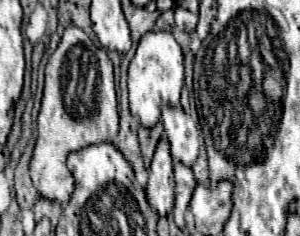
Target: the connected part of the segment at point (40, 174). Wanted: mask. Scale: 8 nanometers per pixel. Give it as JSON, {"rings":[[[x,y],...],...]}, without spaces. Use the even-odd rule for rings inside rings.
{"rings":[[[70,22],[46,64],[46,86],[38,114],[38,142],[30,160],[30,176],[40,196],[66,204],[74,192],[74,176],[66,166],[68,154],[90,144],[112,142],[116,134],[118,104],[112,60],[104,48],[94,46],[90,36]]]}

